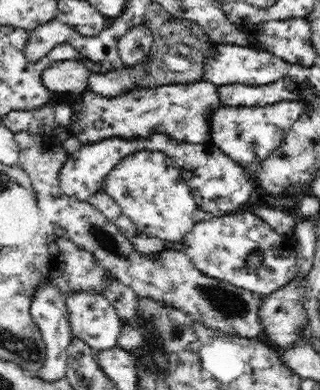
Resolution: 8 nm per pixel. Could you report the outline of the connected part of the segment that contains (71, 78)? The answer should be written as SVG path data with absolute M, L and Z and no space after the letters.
M61 60L50 63L42 72L42 83L52 91L86 92L91 74L80 60Z

